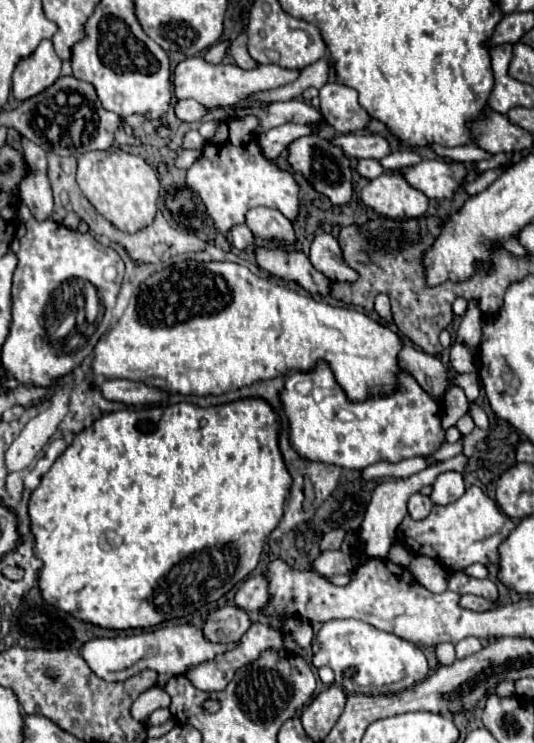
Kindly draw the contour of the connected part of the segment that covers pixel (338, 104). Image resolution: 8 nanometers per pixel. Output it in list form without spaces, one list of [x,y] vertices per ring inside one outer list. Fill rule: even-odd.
[[[325,83],[319,89],[319,101],[321,115],[339,133],[363,131],[371,121],[369,113],[357,101],[357,91],[343,83]]]

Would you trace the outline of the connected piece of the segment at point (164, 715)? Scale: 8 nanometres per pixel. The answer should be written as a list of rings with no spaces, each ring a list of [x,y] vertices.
[[[157,709],[153,711],[149,717],[147,717],[147,727],[155,727],[155,725],[163,725],[171,719],[171,713],[169,709]]]

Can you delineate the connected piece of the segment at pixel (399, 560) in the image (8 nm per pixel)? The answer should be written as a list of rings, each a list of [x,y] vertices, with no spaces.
[[[395,543],[395,545],[391,547],[391,551],[389,551],[389,559],[391,559],[393,563],[401,565],[401,567],[407,567],[409,561],[411,561],[411,553],[409,553],[409,549],[407,549],[403,543]]]

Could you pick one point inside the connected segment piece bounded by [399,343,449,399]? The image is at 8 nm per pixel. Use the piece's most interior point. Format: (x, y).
(428, 370)

